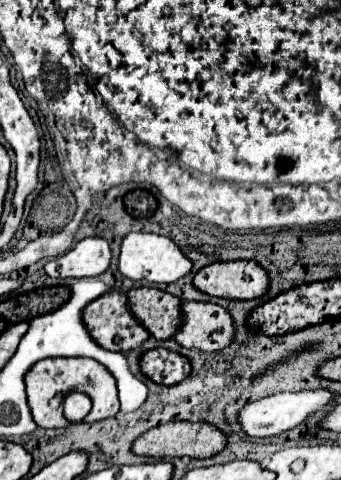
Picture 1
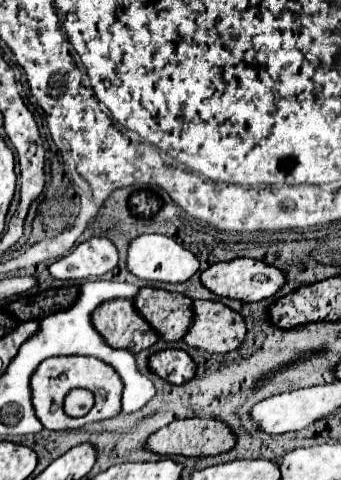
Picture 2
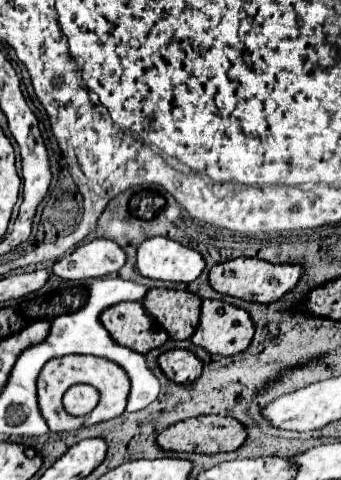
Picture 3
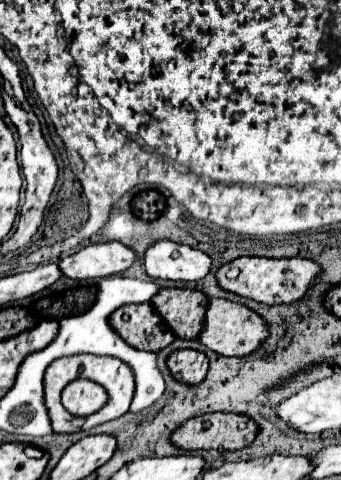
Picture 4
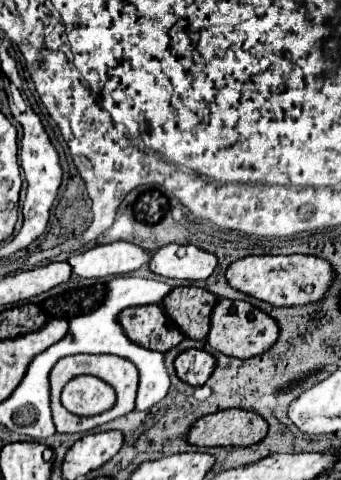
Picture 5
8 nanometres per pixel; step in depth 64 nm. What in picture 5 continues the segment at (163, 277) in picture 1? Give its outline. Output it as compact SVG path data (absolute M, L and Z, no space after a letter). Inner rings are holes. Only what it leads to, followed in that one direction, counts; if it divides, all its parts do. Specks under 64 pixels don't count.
M166 244L152 254L148 268L162 278L204 280L214 272L216 262L214 254L192 244Z

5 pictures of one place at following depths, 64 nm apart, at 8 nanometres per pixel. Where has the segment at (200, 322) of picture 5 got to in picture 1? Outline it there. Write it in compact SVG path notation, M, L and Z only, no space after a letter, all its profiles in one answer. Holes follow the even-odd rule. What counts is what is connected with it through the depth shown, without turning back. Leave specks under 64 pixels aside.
M156 288L128 290L128 306L132 316L156 338L168 340L180 326L180 298Z

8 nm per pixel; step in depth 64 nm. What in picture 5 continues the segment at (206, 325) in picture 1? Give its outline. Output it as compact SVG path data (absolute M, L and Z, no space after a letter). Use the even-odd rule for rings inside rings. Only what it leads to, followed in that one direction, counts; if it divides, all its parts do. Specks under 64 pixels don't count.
M218 298L210 314L210 330L206 336L206 342L214 350L226 356L234 356L234 358L252 358L252 356L258 356L260 352L266 352L276 342L276 338L278 338L278 326L268 314L260 312L248 302Z

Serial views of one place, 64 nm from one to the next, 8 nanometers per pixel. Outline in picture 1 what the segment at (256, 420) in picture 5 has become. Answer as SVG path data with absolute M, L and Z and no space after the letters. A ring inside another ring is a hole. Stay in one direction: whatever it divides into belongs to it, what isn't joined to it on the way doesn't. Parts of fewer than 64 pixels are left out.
M168 422L144 432L132 444L132 452L138 456L154 458L210 458L226 448L226 436L212 424L206 422Z

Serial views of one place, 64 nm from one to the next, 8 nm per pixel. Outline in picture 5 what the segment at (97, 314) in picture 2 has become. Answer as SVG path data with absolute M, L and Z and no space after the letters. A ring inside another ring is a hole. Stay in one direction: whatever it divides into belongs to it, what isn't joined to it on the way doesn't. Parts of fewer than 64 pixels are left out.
M158 304L126 308L118 314L118 322L134 344L148 350L168 352L184 340L184 334L170 322Z

